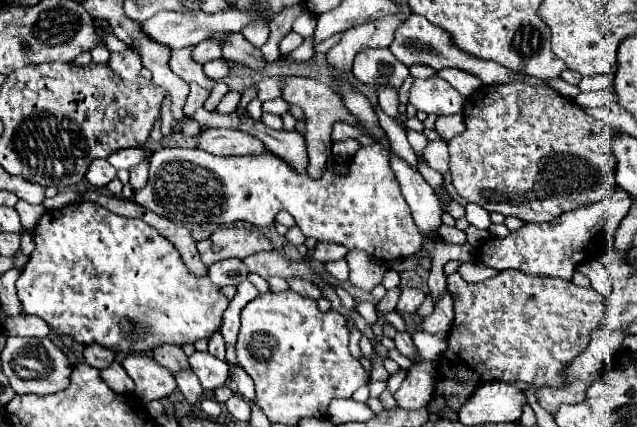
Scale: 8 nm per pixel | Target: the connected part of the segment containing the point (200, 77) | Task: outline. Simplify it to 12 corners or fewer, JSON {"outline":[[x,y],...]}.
{"outline":[[192,46],[172,50],[170,68],[186,82],[206,90],[216,86],[202,64],[190,58]]}

